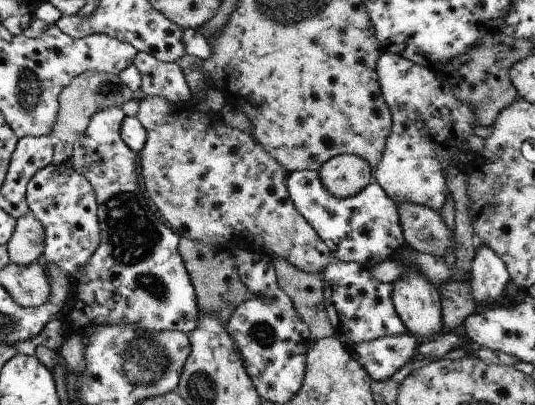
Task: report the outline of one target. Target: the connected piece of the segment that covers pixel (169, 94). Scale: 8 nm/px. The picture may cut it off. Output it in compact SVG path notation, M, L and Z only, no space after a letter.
M137 52L134 56L134 62L132 62L140 76L142 76L141 86L137 96L147 97L147 96L157 96L160 98L165 98L168 102L174 104L188 103L195 96L190 93L190 88L188 87L188 82L184 77L184 72L182 68L177 63L162 62L157 58L154 58L151 54L146 54L143 52Z

